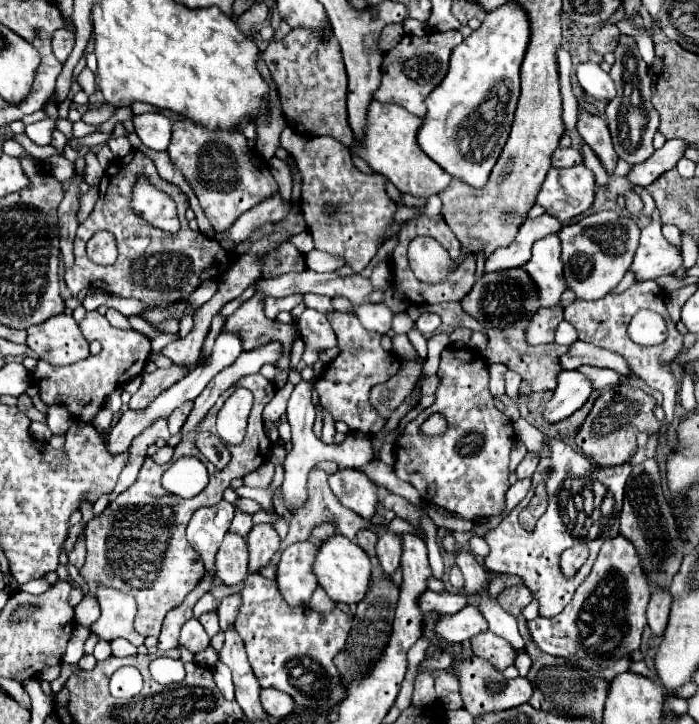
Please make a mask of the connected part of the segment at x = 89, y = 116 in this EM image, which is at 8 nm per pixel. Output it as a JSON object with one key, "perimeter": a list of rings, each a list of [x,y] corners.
{"perimeter":[[[101,105],[101,107],[89,107],[87,113],[83,115],[83,121],[87,125],[99,125],[103,121],[107,121],[111,115],[115,113],[113,107],[107,107],[107,105]]]}

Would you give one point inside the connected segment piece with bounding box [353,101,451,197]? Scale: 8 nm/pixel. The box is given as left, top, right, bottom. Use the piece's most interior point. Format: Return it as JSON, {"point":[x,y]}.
{"point":[390,146]}

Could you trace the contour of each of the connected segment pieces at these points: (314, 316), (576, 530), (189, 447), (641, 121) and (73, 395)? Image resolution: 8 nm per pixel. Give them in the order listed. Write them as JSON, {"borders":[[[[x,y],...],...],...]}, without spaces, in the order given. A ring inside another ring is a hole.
{"borders":[[[[305,309],[303,315],[297,319],[297,327],[299,327],[299,333],[305,341],[303,361],[307,363],[307,367],[311,367],[319,359],[321,351],[337,345],[335,331],[323,313],[317,313],[313,309]]],[[[525,419],[515,421],[515,433],[519,439],[525,439],[523,443],[529,451],[535,451],[535,455],[539,455],[539,467],[543,467],[541,471],[533,473],[531,487],[535,487],[545,475],[551,477],[547,479],[549,507],[537,521],[533,533],[519,527],[517,513],[529,503],[529,497],[533,495],[533,489],[529,489],[527,497],[513,509],[513,513],[485,535],[489,555],[485,557],[484,564],[489,571],[519,575],[525,587],[531,591],[533,599],[539,603],[539,615],[551,619],[565,609],[565,605],[573,599],[577,587],[591,573],[601,545],[607,539],[619,535],[619,511],[623,505],[623,487],[631,473],[631,463],[627,461],[613,467],[591,465],[591,461],[587,461],[587,457],[575,451],[569,443],[545,435],[543,431],[529,425]],[[545,445],[549,445],[549,453],[545,451]],[[575,543],[587,545],[591,549],[591,555],[573,579],[565,579],[559,569],[559,557],[567,547],[573,547]]],[[[263,375],[243,377],[237,383],[237,387],[249,389],[255,395],[255,401],[249,415],[249,427],[247,427],[245,439],[239,445],[231,445],[231,463],[225,469],[217,471],[217,467],[199,453],[191,435],[187,435],[187,439],[183,439],[175,447],[175,453],[171,459],[173,463],[185,455],[199,457],[209,469],[209,485],[205,487],[205,491],[201,491],[191,501],[185,501],[173,493],[167,493],[161,487],[161,477],[171,467],[171,463],[157,465],[151,461],[151,457],[147,457],[135,485],[129,487],[125,493],[121,493],[101,513],[101,517],[91,519],[85,529],[87,561],[81,569],[81,575],[91,585],[91,593],[95,593],[97,583],[105,583],[109,587],[115,587],[121,593],[133,595],[139,607],[137,617],[135,617],[135,631],[143,637],[149,637],[149,635],[157,637],[161,633],[165,615],[177,605],[181,605],[185,595],[193,591],[193,587],[205,575],[205,567],[203,567],[203,561],[199,559],[199,553],[185,539],[185,529],[191,515],[199,507],[213,507],[215,503],[219,503],[231,479],[245,477],[247,473],[261,467],[269,457],[271,441],[267,439],[263,431],[261,413],[263,413],[263,407],[273,399],[275,387]]],[[[627,35],[619,37],[619,45],[615,49],[615,65],[611,67],[609,75],[617,87],[617,97],[607,105],[605,117],[609,123],[609,131],[615,143],[615,151],[619,159],[637,165],[647,161],[653,153],[653,135],[659,127],[659,113],[651,103],[651,79],[647,75],[647,63],[641,59],[635,41]]],[[[89,311],[79,327],[88,342],[100,342],[103,348],[101,353],[67,367],[39,361],[37,371],[33,373],[33,381],[39,385],[45,405],[63,405],[69,413],[73,413],[77,421],[93,423],[95,415],[103,409],[105,399],[125,381],[143,373],[147,357],[151,353],[151,339],[135,329],[115,329],[99,311]]]]}

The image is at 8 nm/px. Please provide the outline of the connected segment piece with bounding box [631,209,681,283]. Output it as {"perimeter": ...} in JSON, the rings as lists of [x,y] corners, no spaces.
{"perimeter":[[[658,209],[652,215],[653,221],[643,227],[639,249],[631,263],[635,283],[657,279],[661,275],[673,275],[681,267],[681,253],[677,247],[665,241],[661,233],[661,219]]]}

